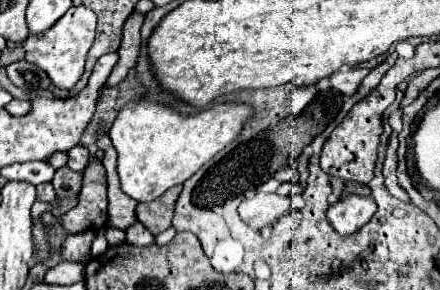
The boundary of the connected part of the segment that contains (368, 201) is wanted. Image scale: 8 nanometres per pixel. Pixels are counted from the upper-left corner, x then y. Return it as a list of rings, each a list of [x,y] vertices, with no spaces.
[[[343,195],[339,201],[329,205],[327,219],[339,235],[351,235],[373,217],[375,209],[377,203],[371,195]]]

